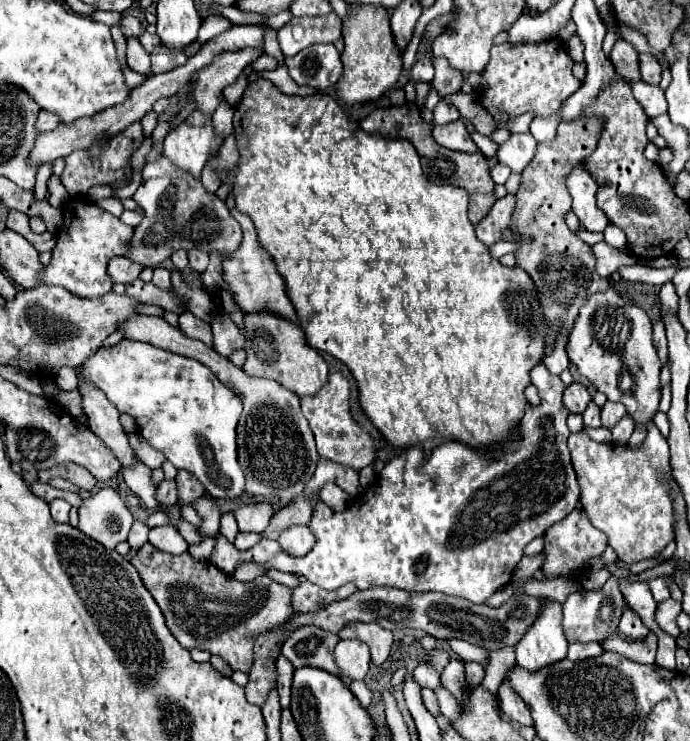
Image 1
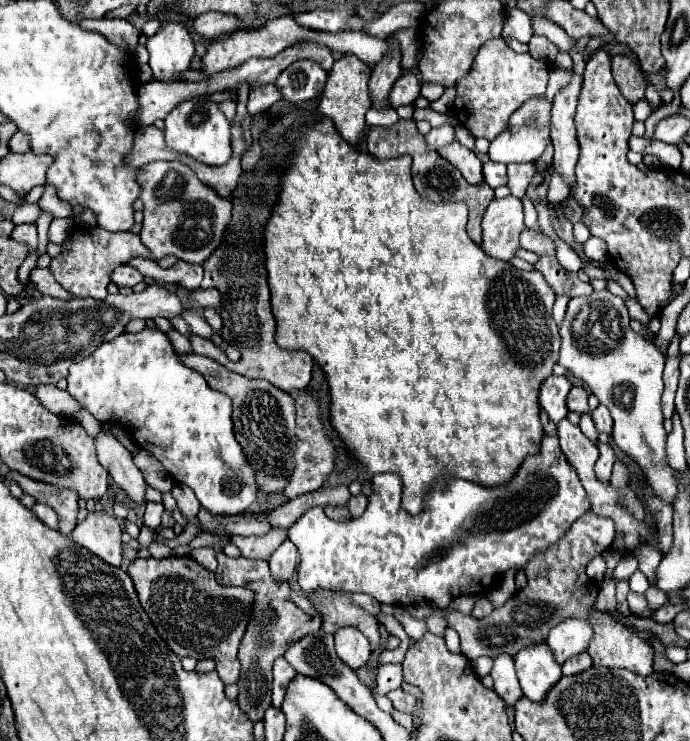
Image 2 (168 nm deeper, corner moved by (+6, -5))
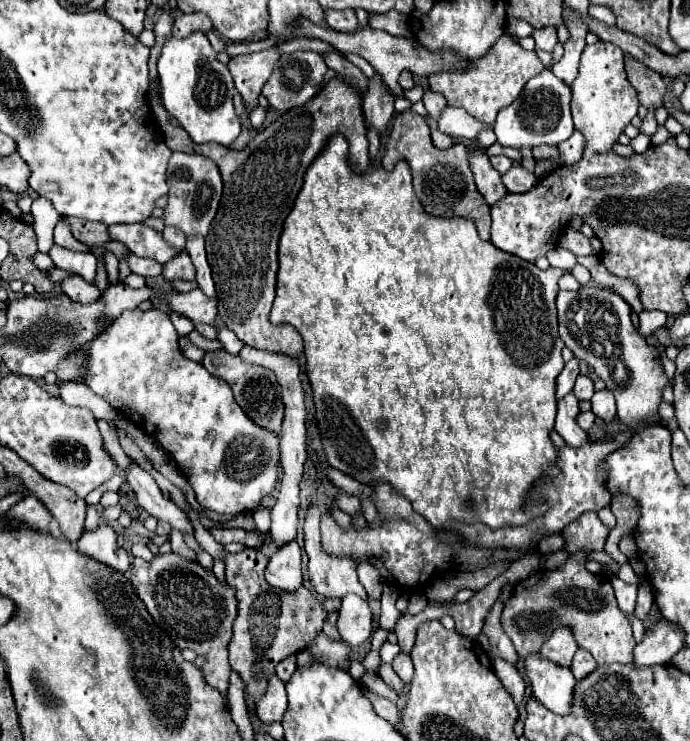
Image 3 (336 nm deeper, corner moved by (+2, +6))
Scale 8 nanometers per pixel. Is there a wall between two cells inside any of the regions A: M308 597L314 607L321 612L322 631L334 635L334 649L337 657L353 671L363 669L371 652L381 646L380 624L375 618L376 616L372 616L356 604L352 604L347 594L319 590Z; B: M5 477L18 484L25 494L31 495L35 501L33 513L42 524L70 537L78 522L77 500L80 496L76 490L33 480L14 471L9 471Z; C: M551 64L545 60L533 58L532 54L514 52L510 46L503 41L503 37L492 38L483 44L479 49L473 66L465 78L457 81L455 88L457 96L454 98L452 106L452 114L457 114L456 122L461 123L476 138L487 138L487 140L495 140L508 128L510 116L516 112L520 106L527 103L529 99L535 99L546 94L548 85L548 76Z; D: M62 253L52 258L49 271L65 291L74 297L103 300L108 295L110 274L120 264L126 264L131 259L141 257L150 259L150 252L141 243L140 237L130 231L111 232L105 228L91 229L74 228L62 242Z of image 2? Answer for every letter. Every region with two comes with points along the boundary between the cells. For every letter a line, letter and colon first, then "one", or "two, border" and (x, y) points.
A: two, border (334, 635), (341, 627), (354, 626), (368, 639), (371, 651)
B: two, border (35, 502), (46, 503), (53, 509), (57, 515), (58, 528)
C: one
D: one

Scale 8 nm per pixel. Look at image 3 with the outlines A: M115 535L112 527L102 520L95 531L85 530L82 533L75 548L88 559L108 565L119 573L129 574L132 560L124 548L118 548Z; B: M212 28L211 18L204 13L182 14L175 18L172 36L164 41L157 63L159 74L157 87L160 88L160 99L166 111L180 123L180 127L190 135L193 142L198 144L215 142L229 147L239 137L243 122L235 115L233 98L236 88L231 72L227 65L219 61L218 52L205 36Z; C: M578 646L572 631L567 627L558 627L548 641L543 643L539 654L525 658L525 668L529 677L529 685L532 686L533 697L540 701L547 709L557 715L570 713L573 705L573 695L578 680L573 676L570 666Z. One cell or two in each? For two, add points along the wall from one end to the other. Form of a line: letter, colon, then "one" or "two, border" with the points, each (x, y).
A: one
B: two, border (204, 34), (196, 31), (182, 38), (171, 36)
C: two, border (538, 654), (554, 664), (569, 668)

